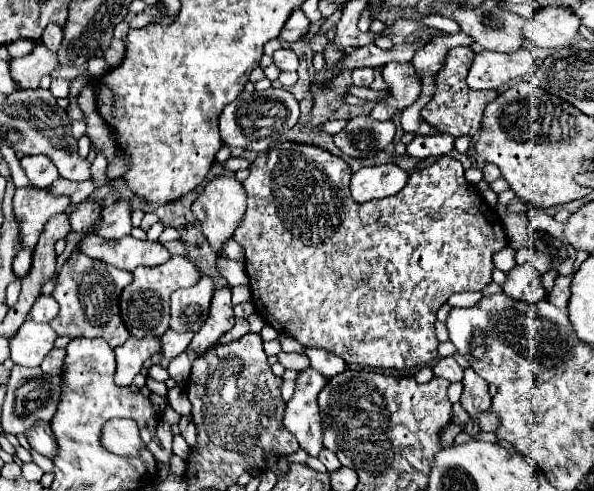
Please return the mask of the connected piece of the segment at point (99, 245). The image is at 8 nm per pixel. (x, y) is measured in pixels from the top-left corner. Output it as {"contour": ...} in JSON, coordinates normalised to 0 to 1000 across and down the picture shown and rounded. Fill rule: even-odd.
{"contour":[[[157,479],[143,487],[136,511],[157,527],[177,532],[210,552],[224,552],[234,540],[264,544],[288,523],[274,499],[261,491],[234,491],[221,479],[197,491],[180,491],[173,483]]]}

